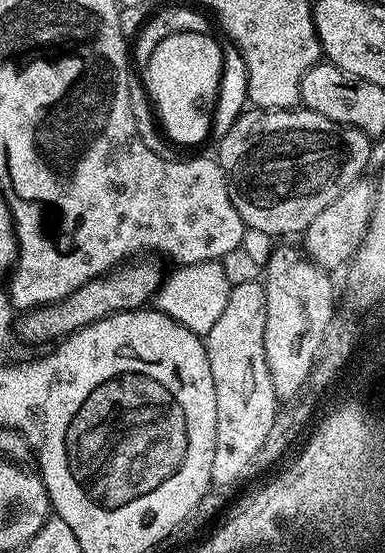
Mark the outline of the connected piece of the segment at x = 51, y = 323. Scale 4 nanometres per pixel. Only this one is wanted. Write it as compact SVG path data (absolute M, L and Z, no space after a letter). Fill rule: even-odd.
M155 257L132 258L99 279L81 285L81 289L69 293L69 297L65 297L60 303L50 303L48 307L34 307L31 311L22 312L17 319L17 335L19 331L20 337L27 343L50 344L107 315L115 315L118 311L138 311L146 308L154 300L156 291L165 280L165 270L163 271L158 261L160 262Z

